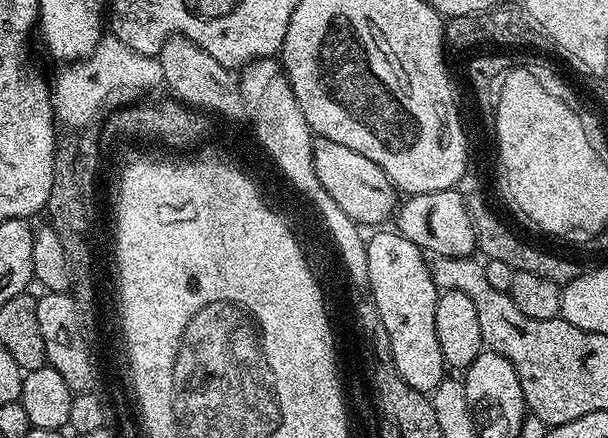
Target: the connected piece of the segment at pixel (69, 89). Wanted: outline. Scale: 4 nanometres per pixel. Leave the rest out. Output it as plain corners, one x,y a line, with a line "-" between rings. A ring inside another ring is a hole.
111,34
105,35
89,56
61,68
64,69
57,74
56,84
54,80
51,85
52,115
65,129
69,124
80,124
80,120
88,120
104,96
125,90
145,94
151,88
164,84
162,66
157,57
130,50
126,42

